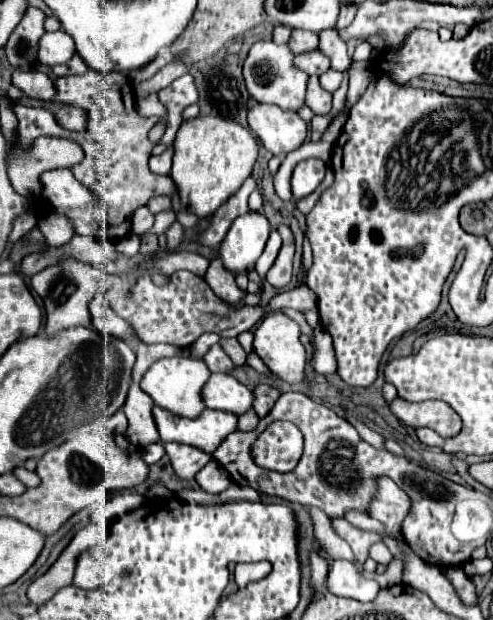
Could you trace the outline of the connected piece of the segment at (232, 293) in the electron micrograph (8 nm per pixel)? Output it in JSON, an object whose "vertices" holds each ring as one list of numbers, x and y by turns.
{"vertices":[[219,258,211,260,211,266,205,274,205,280,209,282,209,286,213,288,213,292,217,296,221,296,227,302,239,302,247,296,247,290,241,290,235,282,235,274,231,274,231,270,225,270,223,262]]}

